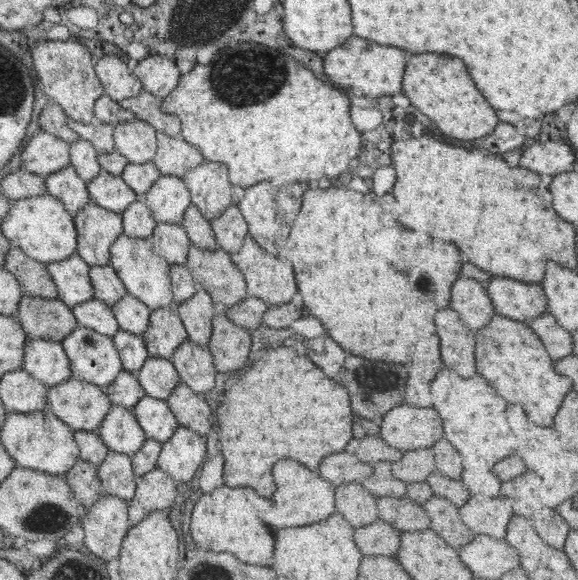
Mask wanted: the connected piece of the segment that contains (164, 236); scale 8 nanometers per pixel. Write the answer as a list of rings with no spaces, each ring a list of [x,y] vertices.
[[[157,222],[150,237],[155,250],[170,265],[185,265],[190,249],[190,238],[181,225]]]

